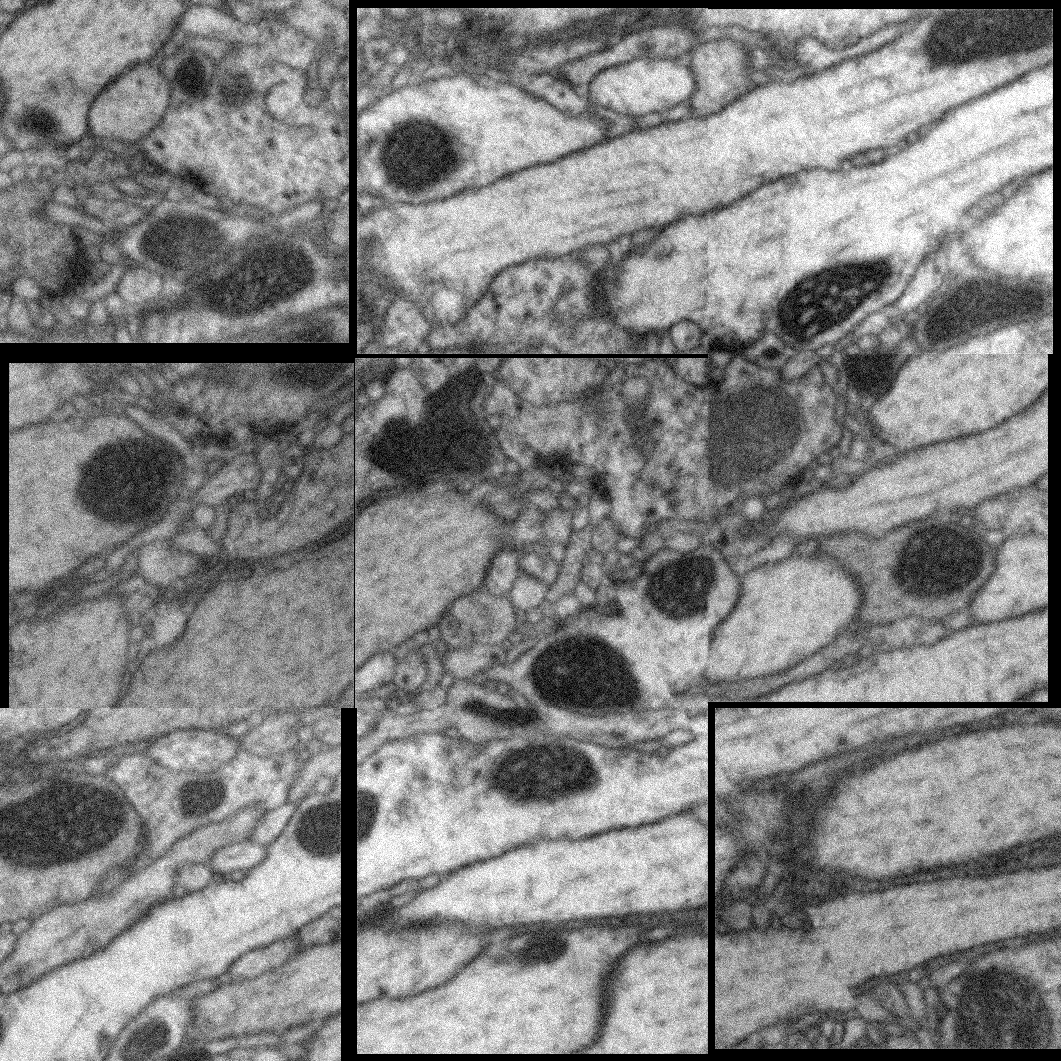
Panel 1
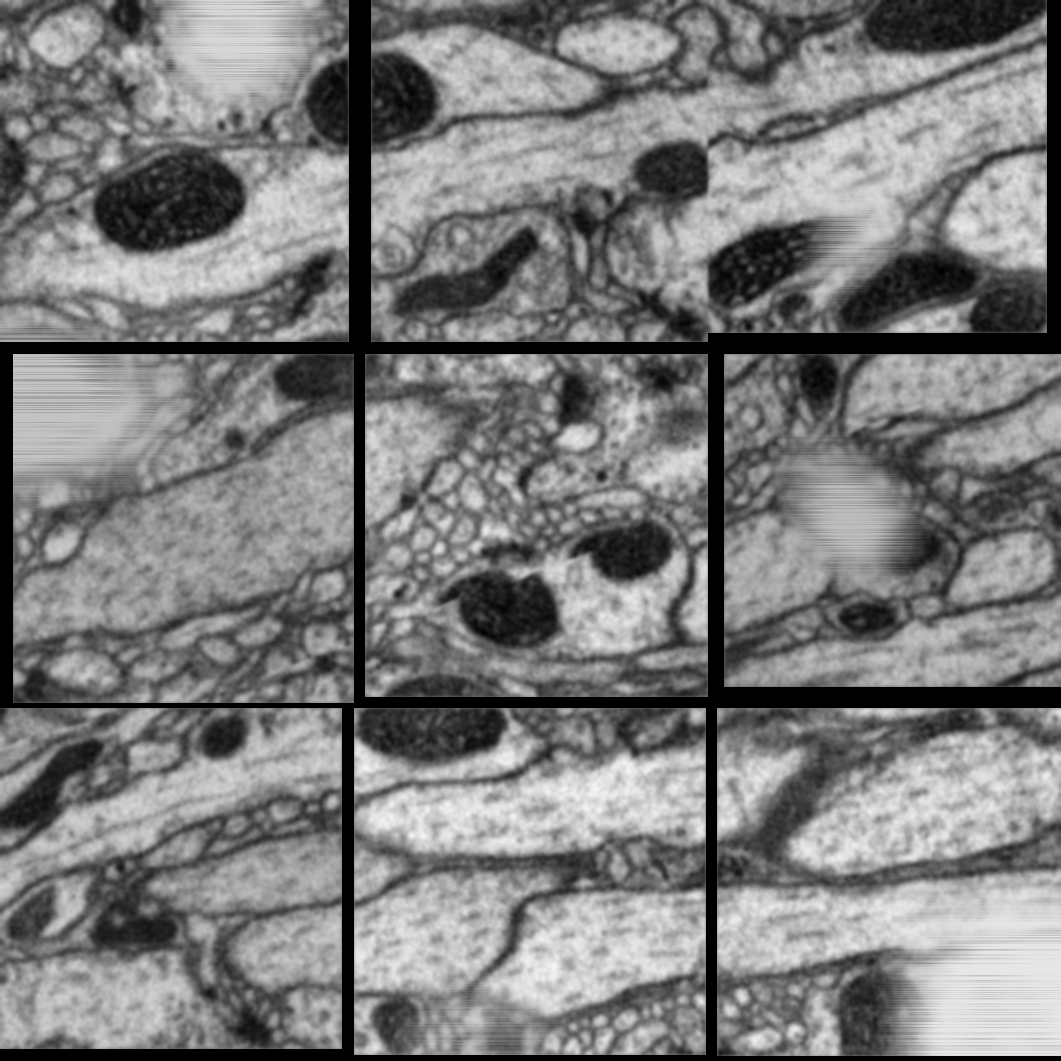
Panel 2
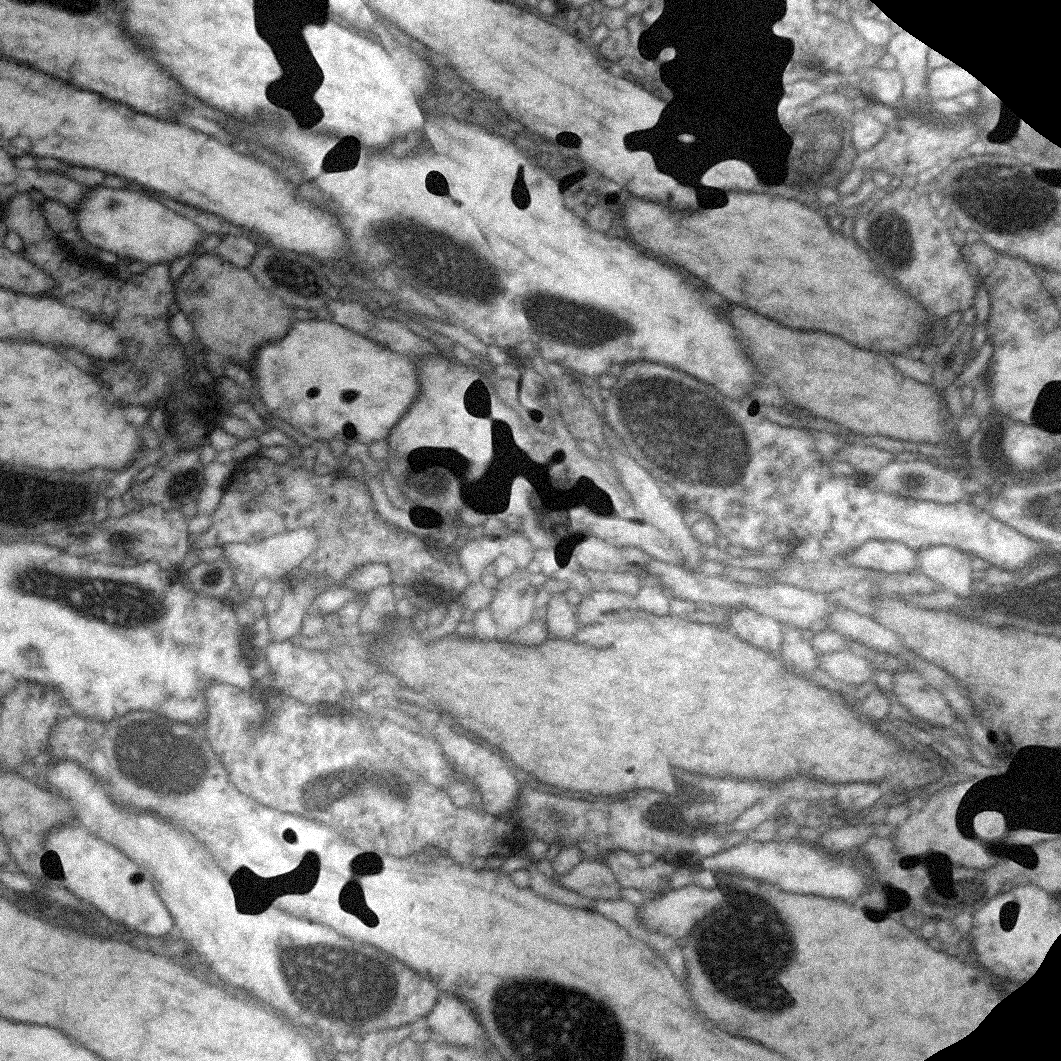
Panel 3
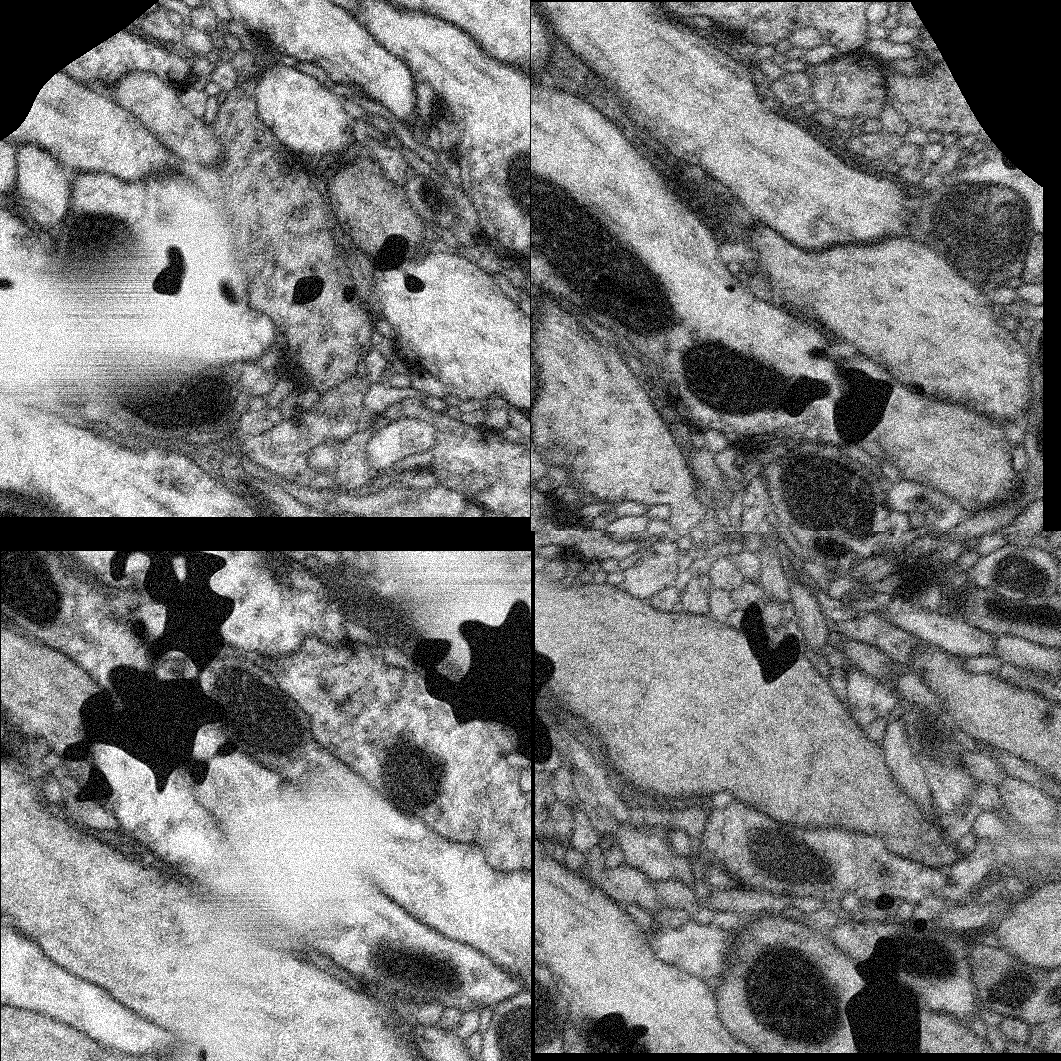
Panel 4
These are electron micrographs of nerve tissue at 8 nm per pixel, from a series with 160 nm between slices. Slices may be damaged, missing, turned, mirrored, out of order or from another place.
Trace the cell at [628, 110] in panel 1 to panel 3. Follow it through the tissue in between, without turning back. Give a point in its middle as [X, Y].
[92, 869]

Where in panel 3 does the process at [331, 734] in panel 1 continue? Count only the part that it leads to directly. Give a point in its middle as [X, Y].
[798, 650]

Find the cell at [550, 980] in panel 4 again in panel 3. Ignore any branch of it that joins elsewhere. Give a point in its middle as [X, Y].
[453, 1021]

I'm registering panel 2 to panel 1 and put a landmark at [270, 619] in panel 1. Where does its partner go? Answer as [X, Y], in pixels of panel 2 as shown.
[163, 530]

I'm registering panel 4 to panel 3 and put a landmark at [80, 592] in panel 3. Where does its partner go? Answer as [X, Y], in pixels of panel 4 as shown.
[200, 498]

